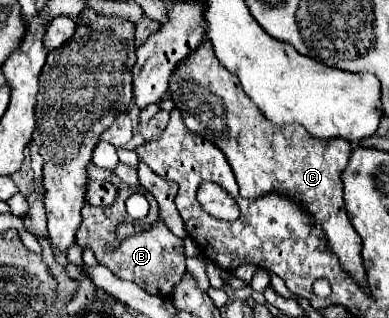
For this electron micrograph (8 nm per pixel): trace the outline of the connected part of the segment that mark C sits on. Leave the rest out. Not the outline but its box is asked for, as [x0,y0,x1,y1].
[169,39,365,285]

